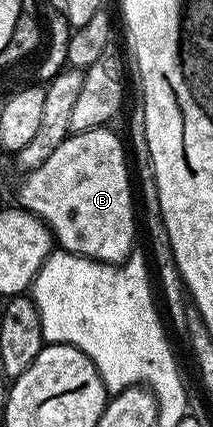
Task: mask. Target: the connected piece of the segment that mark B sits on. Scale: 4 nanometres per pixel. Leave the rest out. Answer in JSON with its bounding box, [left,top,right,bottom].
[18,129,137,265]

